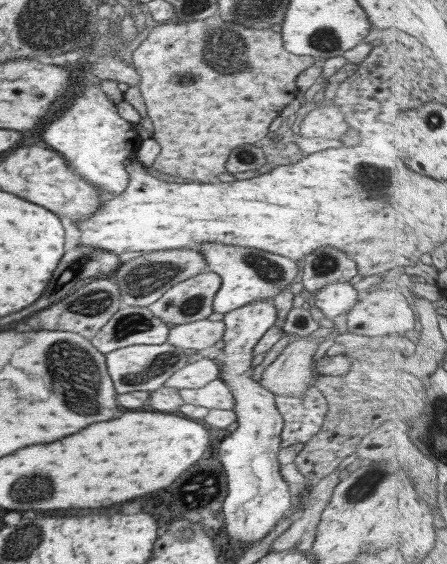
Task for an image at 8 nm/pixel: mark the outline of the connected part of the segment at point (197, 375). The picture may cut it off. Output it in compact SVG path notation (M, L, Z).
M204 357L193 363L187 363L183 368L174 372L163 386L171 388L203 388L208 382L220 378L220 365L218 360Z

